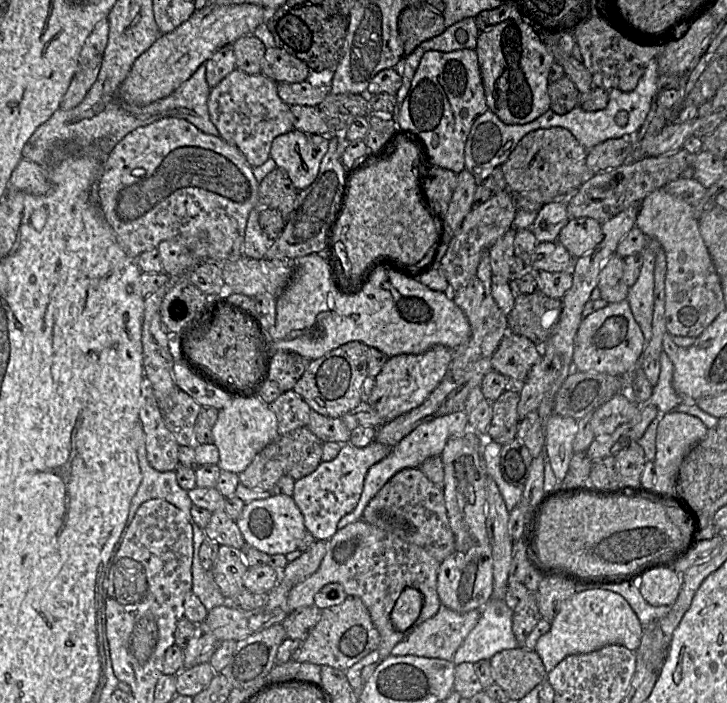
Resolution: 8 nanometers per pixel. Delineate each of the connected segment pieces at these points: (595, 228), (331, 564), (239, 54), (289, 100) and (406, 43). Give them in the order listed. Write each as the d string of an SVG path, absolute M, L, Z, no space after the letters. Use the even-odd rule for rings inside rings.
M590 217L572 218L561 229L557 241L579 258L592 251L603 239L602 224Z
M364 520L348 524L343 529L338 529L332 538L327 541L327 553L319 569L306 580L293 586L288 594L290 611L314 605L316 593L325 585L340 583L348 596L359 597L367 607L372 622L380 634L378 651L382 658L391 655L392 649L400 641L406 639L421 623L433 617L441 606L437 592L437 576L441 562L437 561L424 548L406 542L398 536L388 533ZM407 588L416 588L423 596L423 607L419 618L407 631L398 631L392 625L390 614L402 591Z
M253 34L245 35L237 39L232 48L235 55L236 68L248 75L261 73L262 61L266 47Z
M311 74L301 83L277 83L277 93L281 100L289 106L303 105L317 107L329 92L329 83Z
M425 2L405 8L398 17L398 32L404 56L408 56L423 41L439 36L445 29L442 13Z

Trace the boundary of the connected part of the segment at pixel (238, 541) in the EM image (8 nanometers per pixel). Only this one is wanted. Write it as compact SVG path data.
M225 511L212 513L209 524L205 528L207 539L218 542L221 546L242 549L245 539L236 523Z

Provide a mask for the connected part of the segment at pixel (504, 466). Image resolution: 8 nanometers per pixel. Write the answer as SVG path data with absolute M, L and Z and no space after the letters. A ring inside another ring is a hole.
M518 438L503 445L500 467L505 481L514 486L524 487L530 474L532 460L529 449Z

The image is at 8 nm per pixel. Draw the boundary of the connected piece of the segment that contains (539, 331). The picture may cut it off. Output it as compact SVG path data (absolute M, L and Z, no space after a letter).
M536 290L531 294L520 294L514 300L512 310L506 315L510 332L525 336L536 346L542 347L553 333L561 315L562 299L551 298Z

